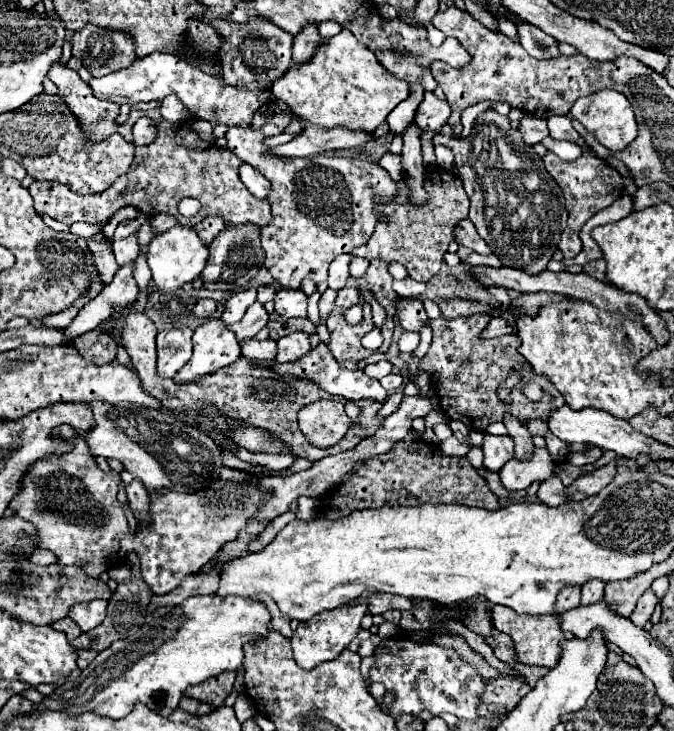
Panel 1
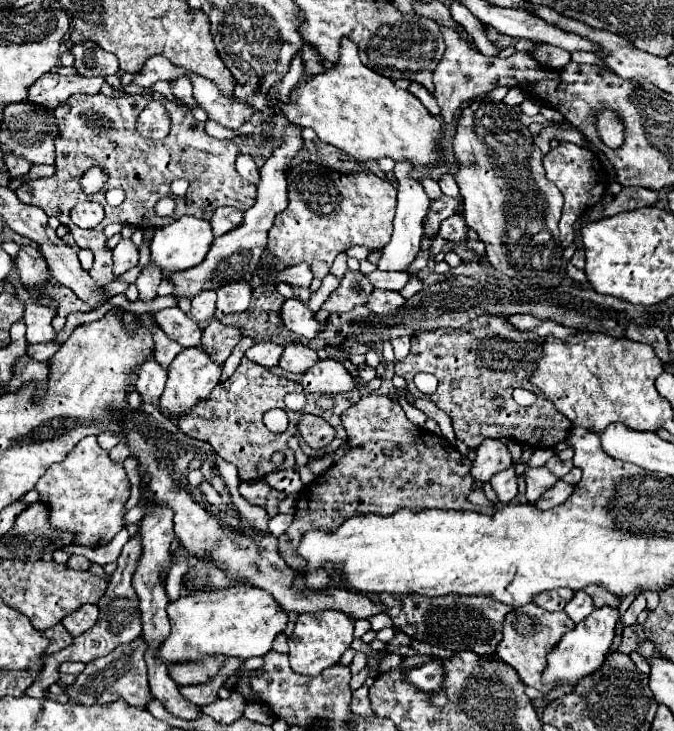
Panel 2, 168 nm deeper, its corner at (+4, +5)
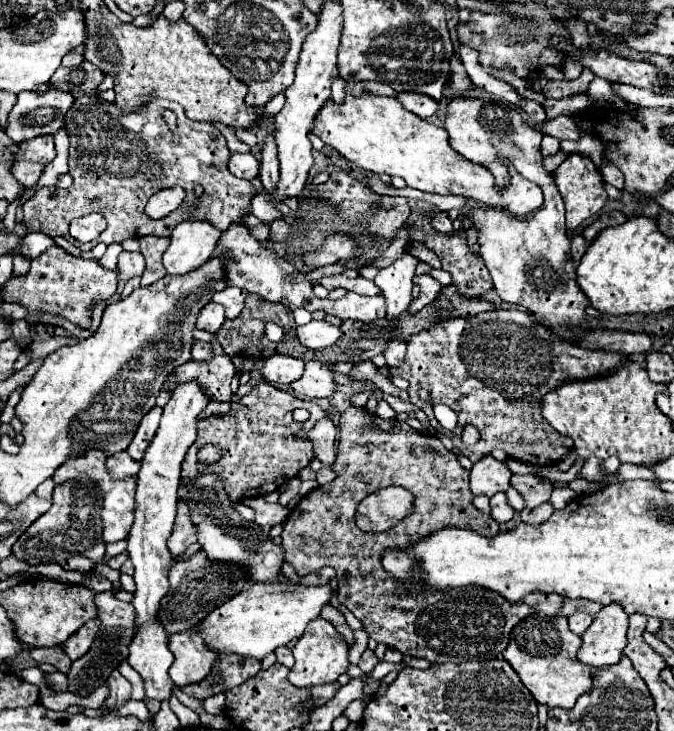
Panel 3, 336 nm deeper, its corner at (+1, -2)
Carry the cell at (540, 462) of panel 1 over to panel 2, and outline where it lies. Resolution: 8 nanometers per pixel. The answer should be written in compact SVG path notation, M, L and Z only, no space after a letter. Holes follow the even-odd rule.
M507 469L495 477L491 477L489 481L493 485L493 491L497 493L497 499L501 503L511 503L513 497L517 495L517 477L513 469Z

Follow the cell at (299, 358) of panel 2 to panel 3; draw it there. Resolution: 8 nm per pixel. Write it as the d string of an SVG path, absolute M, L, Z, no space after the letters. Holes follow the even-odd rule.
M310 360L306 362L304 374L300 380L290 384L296 394L302 394L306 398L328 398L334 392L334 378L324 362Z

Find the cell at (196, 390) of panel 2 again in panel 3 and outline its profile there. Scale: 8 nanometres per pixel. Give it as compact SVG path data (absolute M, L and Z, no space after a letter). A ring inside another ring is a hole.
M188 380L172 390L168 404L164 406L162 420L158 432L146 454L142 458L142 468L136 476L136 518L132 530L128 534L128 556L136 568L134 582L134 608L136 608L136 622L138 632L130 644L128 664L144 678L146 696L152 700L170 700L174 692L174 682L168 676L168 668L172 666L172 652L168 648L168 634L158 620L158 608L162 596L166 596L168 584L168 570L176 562L168 548L170 532L174 530L174 520L178 512L178 486L180 486L180 464L186 456L186 450L196 440L196 424L202 410L208 406L210 398L206 396L204 388L196 380Z

